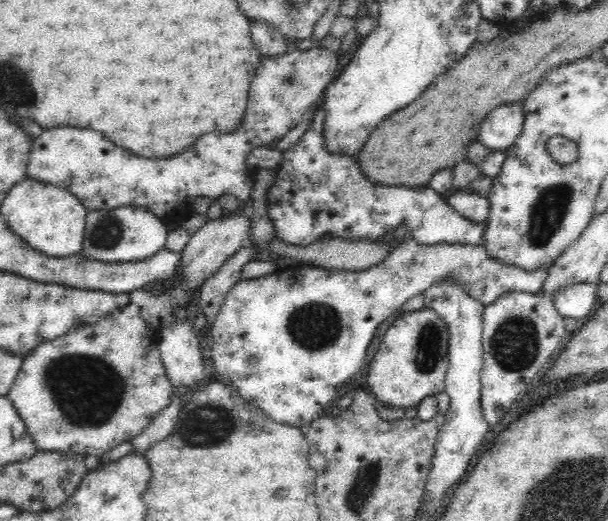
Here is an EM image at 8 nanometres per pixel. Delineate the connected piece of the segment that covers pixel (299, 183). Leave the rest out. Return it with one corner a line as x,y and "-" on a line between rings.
317,105
312,110
309,128
303,138
282,152
275,182
267,190
265,200
275,238
293,246
309,246
325,234
339,238
381,239
405,222
409,238
419,244
483,242
485,225
475,225
463,219
431,187
413,191
406,186
375,184
363,174
354,157
327,153
323,147
324,118
324,110

